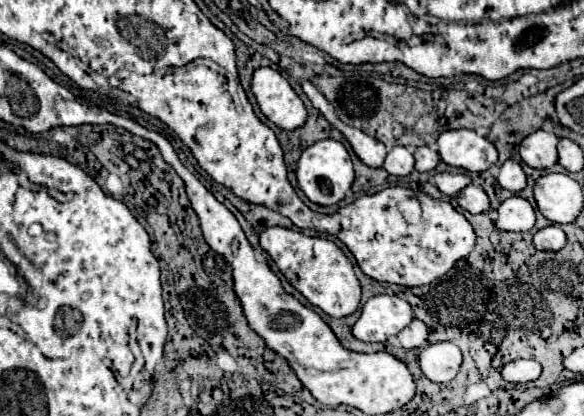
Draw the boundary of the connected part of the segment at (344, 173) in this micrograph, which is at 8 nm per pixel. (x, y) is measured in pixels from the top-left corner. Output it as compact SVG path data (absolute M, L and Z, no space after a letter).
M323 139L323 141L317 141L311 147L307 147L297 161L295 173L297 173L297 183L299 183L301 191L309 197L309 201L313 201L317 205L339 203L353 183L353 163L349 159L349 153L343 147L343 143L335 141L335 139Z

